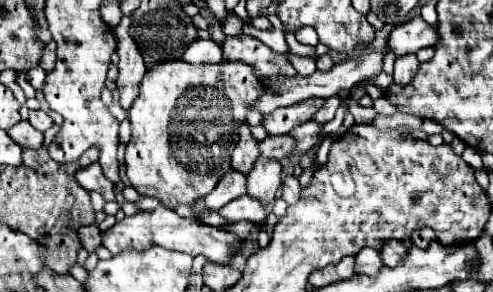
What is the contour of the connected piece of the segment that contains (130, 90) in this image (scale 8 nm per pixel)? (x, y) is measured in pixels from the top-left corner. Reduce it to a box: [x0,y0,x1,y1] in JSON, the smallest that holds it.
[113,16,147,110]

